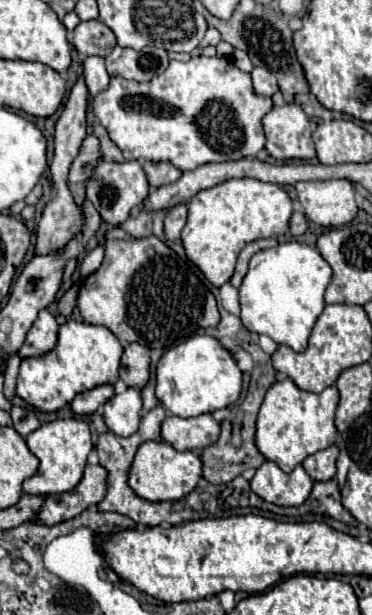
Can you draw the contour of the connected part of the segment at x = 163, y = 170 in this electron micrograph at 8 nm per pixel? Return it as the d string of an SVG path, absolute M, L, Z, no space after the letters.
M144 161L144 171L146 171L146 177L152 187L170 185L182 175L182 171L178 167L174 167L172 163L166 163L166 161L158 161L158 163Z

